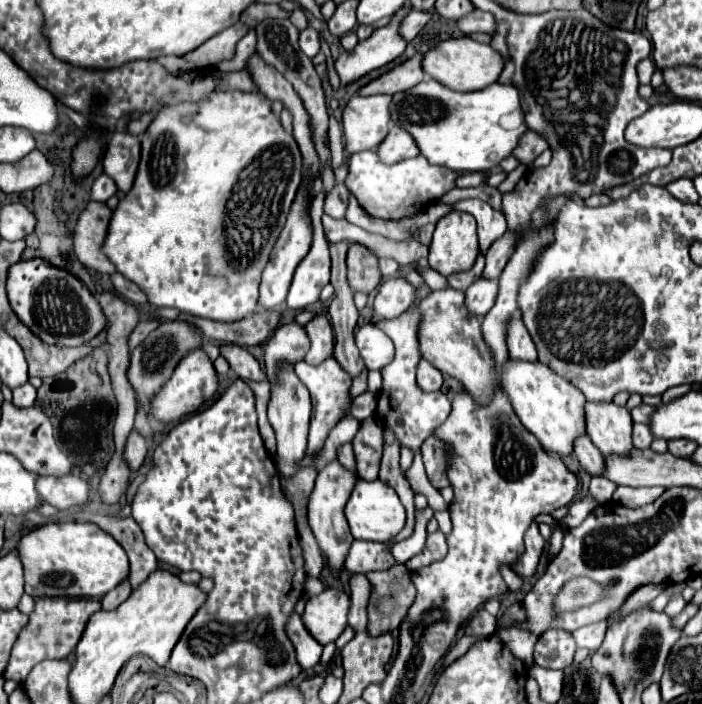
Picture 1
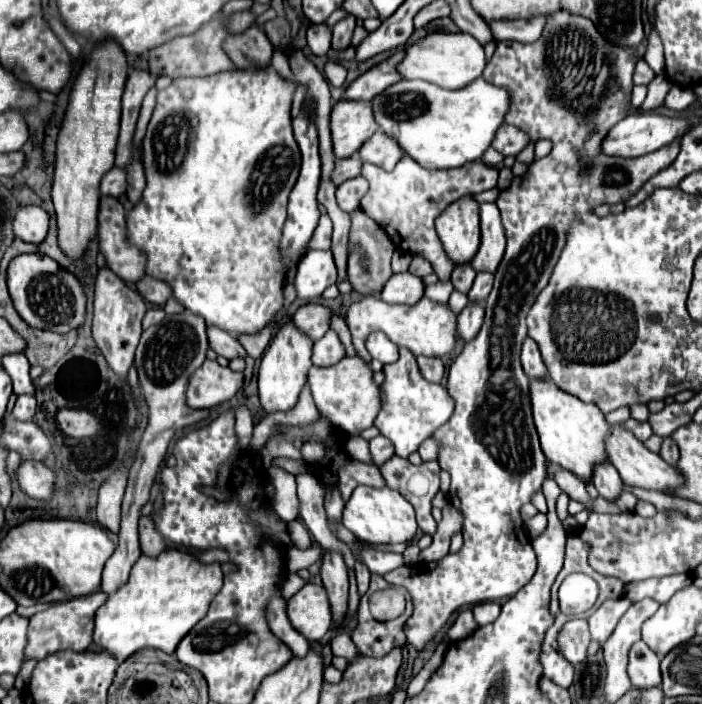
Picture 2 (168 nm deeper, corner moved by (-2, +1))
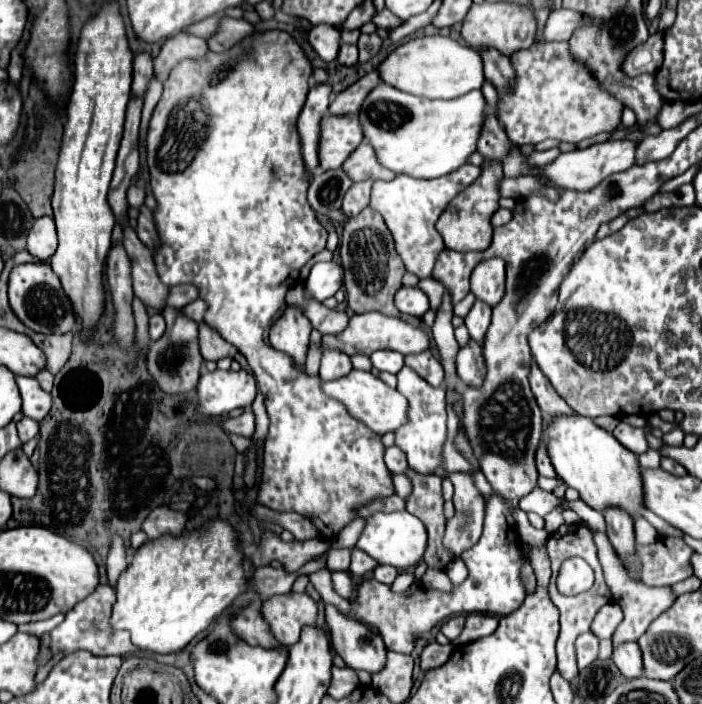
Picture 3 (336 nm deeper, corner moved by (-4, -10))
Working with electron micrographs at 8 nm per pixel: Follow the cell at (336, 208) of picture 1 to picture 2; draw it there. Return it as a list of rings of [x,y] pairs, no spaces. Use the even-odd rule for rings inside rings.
[[[362,176],[350,178],[344,184],[338,186],[336,190],[336,198],[338,198],[338,206],[346,212],[354,212],[360,206],[362,196],[368,192],[368,182]]]

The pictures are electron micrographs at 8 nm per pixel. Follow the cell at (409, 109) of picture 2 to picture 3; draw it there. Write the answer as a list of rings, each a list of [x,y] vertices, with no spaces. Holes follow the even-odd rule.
[[[382,85],[368,95],[358,117],[366,141],[376,149],[380,163],[394,173],[408,173],[420,179],[436,179],[460,169],[476,151],[476,143],[486,119],[486,99],[482,91],[470,91],[460,99],[440,101],[416,97]]]

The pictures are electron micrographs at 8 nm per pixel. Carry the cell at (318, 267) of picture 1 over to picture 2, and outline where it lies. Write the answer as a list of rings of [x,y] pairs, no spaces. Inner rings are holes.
[[[310,250],[298,264],[298,272],[296,272],[298,298],[302,298],[302,300],[316,300],[332,284],[336,284],[336,264],[334,264],[332,252],[330,250]]]

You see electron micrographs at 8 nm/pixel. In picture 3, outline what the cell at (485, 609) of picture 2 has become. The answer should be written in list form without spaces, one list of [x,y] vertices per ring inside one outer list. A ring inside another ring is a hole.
[[[470,613],[466,617],[466,627],[460,633],[460,637],[454,641],[454,645],[476,641],[478,637],[490,635],[498,627],[498,617],[494,615],[482,615],[482,613]]]

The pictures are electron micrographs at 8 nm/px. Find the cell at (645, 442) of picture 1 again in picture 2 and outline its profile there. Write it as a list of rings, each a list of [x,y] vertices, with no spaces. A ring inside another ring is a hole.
[[[630,418],[630,420],[626,420],[622,426],[624,426],[626,430],[630,430],[640,442],[644,442],[644,440],[648,440],[648,438],[652,436],[652,428],[650,428],[648,422],[638,422],[638,420]]]

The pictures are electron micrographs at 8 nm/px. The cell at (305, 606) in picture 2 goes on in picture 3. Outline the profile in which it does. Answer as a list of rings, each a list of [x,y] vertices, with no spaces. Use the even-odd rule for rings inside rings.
[[[286,593],[276,595],[262,603],[262,615],[268,619],[272,633],[282,645],[294,645],[300,639],[300,631],[304,627],[316,627],[318,621],[318,605],[316,601],[302,593]]]

